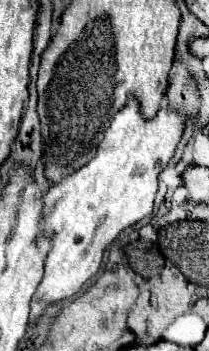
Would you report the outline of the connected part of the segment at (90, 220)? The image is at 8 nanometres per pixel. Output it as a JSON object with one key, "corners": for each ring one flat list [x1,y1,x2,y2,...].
{"corners":[[129,97,127,105,123,109,119,109,119,113,113,117,111,125,107,127,105,137,99,143,95,157,89,163,85,163,83,167,79,167,77,171,63,177,59,183,55,183,49,189,49,193,45,195,45,215,43,215,41,227,45,233,53,235,53,247,45,259,45,275,31,299,31,321,33,323,39,319,39,315,45,311,45,307,49,303,59,301,59,299,69,299,75,293,79,293,79,289,85,285,85,281,99,271,105,247,109,247,123,229,135,225,145,215,151,215,153,199,157,193,157,177,171,161,175,147,183,135,185,121,187,121,187,115,183,111,171,107,167,97,163,97,163,103,161,103,155,119,145,119,141,115,139,101,135,101,135,97]]}

